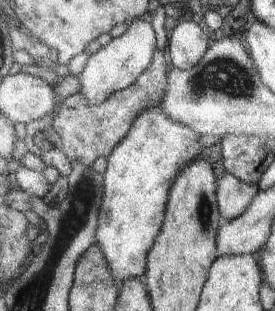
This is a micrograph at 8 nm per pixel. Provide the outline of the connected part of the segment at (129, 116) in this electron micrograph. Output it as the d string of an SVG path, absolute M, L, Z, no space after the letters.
M156 50L152 64L142 72L141 77L132 86L114 93L106 102L86 106L82 94L69 96L60 104L53 122L53 129L61 138L58 150L69 162L80 160L86 166L92 166L94 160L102 156L107 159L128 136L138 114L158 108L158 104L161 104L165 97L166 86L169 86L168 62L162 50Z

